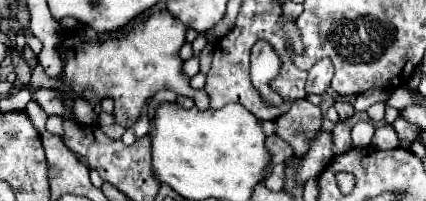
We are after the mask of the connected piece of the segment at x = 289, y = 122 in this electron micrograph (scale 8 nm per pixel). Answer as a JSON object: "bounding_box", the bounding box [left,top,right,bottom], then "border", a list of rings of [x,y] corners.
{"bounding_box":[276,100,322,154],"border":[[[298,100],[288,114],[276,120],[278,136],[294,148],[294,154],[306,152],[306,138],[320,130],[320,120],[322,114],[318,106],[310,104],[308,100]]]}

